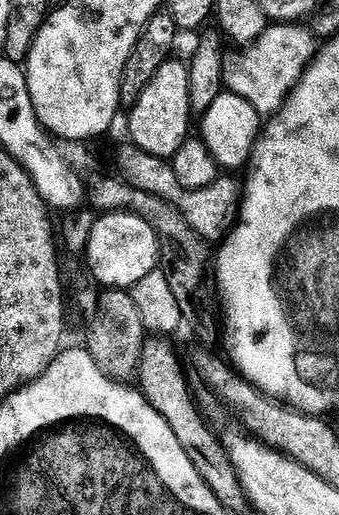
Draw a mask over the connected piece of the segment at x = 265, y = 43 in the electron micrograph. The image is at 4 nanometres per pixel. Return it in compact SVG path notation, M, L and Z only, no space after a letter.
M299 23L268 24L267 30L252 45L246 46L240 52L243 53L240 57L223 62L224 86L250 103L260 118L267 119L278 113L279 108L286 103L287 95L298 85L317 52L314 32L310 28L302 29L303 27Z

